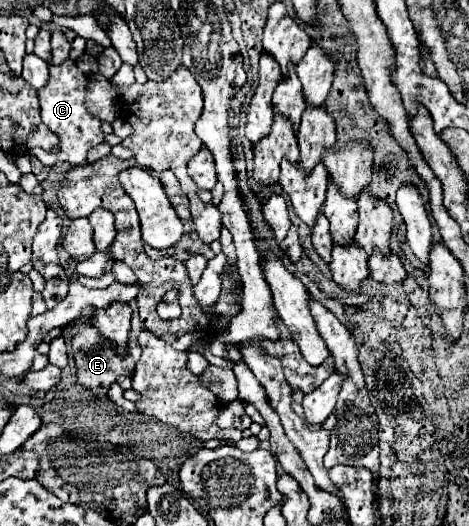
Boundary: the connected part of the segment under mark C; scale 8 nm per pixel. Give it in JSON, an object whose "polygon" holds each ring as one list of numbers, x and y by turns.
{"polygon":[[64,60,62,64,50,64,50,80,44,88,38,90,40,100,41,120,52,132,58,136,58,146,46,151,42,148,34,148,30,155,42,160,42,164,52,166,56,162,70,162,72,166,80,166,86,162,86,154,90,148,98,146,104,142,104,132,100,128,100,120,92,116,86,110,86,86,88,86,88,76,78,70,74,60]]}

